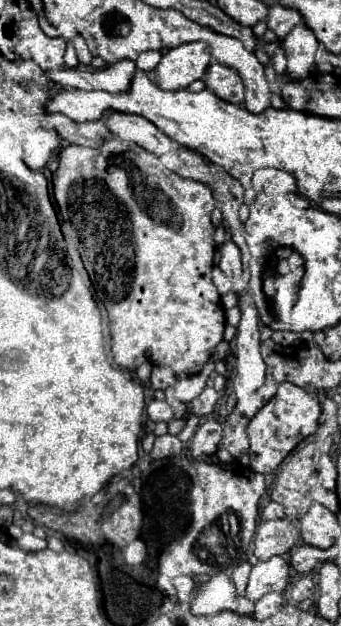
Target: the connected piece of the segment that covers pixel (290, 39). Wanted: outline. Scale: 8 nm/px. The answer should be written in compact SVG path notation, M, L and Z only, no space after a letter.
M296 26L282 42L286 60L288 60L288 70L286 76L290 80L302 80L310 74L316 62L316 52L320 48L318 38L314 32L306 26Z

